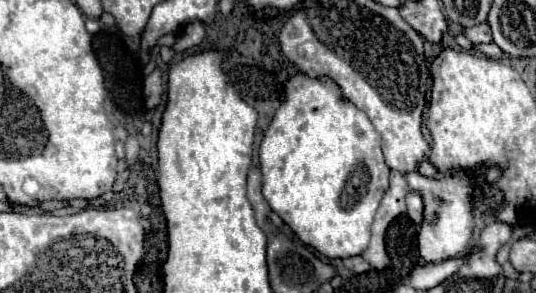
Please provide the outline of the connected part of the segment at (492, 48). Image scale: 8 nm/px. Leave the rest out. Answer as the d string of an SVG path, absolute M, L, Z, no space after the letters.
M494 42L490 44L482 43L475 45L474 49L493 59L501 59L504 57L503 51Z

